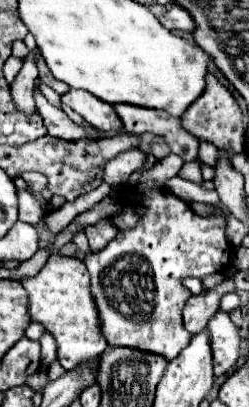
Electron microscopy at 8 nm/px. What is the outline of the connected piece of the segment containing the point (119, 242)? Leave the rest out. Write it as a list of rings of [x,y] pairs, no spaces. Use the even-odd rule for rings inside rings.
[[[165,186],[145,190],[137,204],[145,206],[145,212],[141,214],[139,222],[129,230],[117,232],[117,236],[106,248],[86,255],[83,261],[91,274],[91,292],[99,308],[101,330],[109,346],[135,348],[163,356],[165,360],[173,360],[191,342],[189,332],[181,328],[181,308],[185,306],[185,300],[189,300],[191,294],[177,294],[177,280],[185,276],[203,278],[215,272],[223,272],[227,262],[231,264],[229,242],[225,242],[225,218],[203,218],[195,214],[187,202],[179,200]]]

